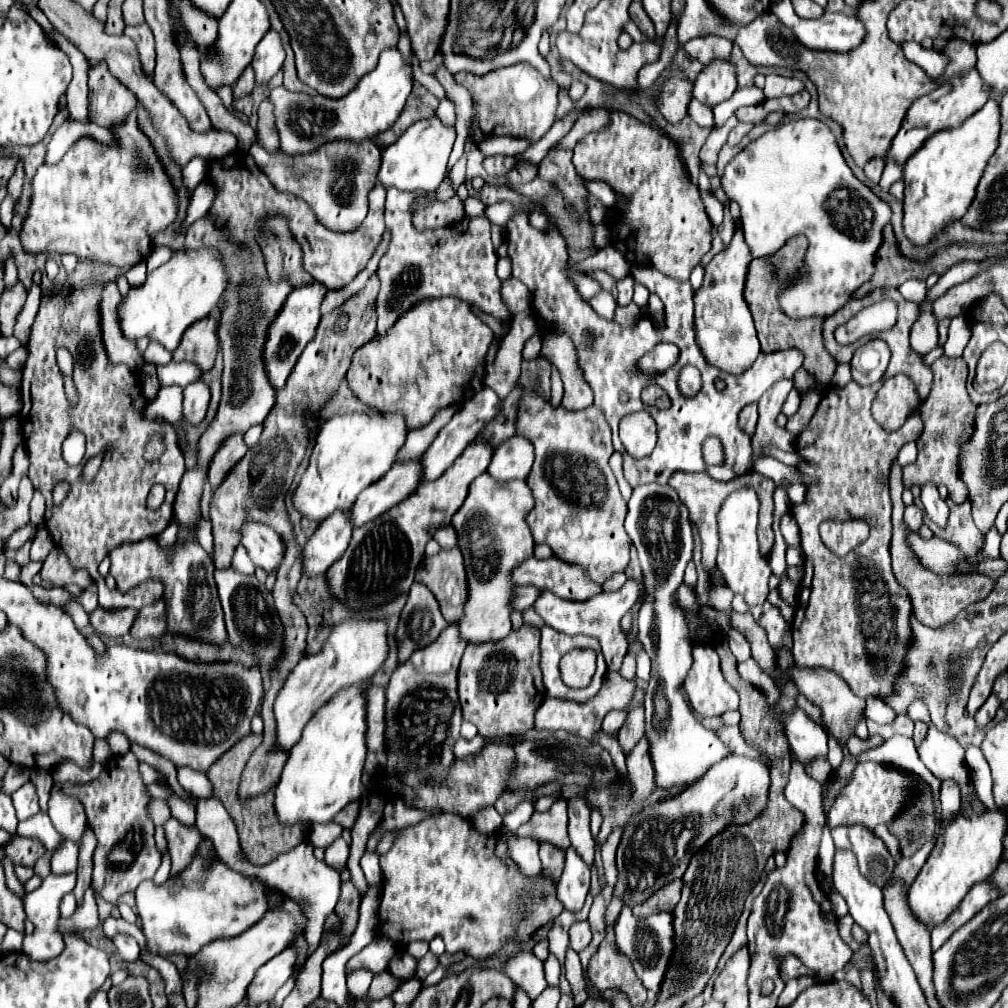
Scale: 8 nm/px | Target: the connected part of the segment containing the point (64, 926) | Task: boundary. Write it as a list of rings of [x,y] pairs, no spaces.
[[[89,891],[83,899],[83,903],[79,905],[79,909],[73,913],[73,917],[69,919],[61,919],[59,931],[65,933],[69,931],[69,927],[73,927],[77,933],[85,931],[85,929],[95,929],[99,925],[99,917],[97,917],[97,901],[95,895]]]

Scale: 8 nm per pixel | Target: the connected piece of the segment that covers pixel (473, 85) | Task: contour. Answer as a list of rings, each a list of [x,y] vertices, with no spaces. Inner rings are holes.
[[[519,63],[495,69],[483,77],[477,77],[473,73],[455,73],[453,79],[457,85],[463,85],[473,93],[477,123],[487,137],[507,135],[507,137],[529,137],[531,141],[539,141],[555,121],[559,85],[553,79],[543,79],[543,75],[533,65]],[[503,105],[507,111],[505,115],[499,113],[499,107],[503,109]],[[479,109],[489,109],[489,119],[483,123]]]

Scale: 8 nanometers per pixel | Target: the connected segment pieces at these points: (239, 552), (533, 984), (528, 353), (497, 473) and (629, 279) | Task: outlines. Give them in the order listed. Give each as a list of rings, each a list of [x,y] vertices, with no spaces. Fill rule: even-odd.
[[[237,545],[235,553],[233,553],[231,569],[239,571],[239,573],[253,573],[253,571],[255,571],[255,565],[253,565],[253,561],[249,559],[249,555],[247,555],[247,551],[245,551],[243,545]]]
[[[521,949],[511,955],[505,963],[505,973],[511,977],[513,983],[521,985],[531,999],[535,999],[547,985],[543,961],[535,957],[535,953],[529,949]]]
[[[533,335],[533,337],[529,337],[529,339],[525,341],[523,359],[531,361],[531,359],[535,359],[539,353],[541,353],[541,337],[539,337],[539,335]]]
[[[513,435],[511,439],[499,443],[495,447],[495,457],[487,469],[497,481],[511,481],[511,479],[525,479],[533,465],[533,449],[531,441],[521,435]]]
[[[627,275],[625,279],[617,281],[617,289],[619,289],[617,303],[619,303],[621,307],[631,303],[631,299],[633,299],[633,285],[635,285],[635,279],[633,279],[633,275]]]

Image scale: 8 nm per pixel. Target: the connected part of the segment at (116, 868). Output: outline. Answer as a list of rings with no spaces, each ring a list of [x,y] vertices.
[[[125,753],[107,763],[99,779],[83,785],[61,785],[63,793],[71,793],[73,797],[77,797],[87,811],[89,827],[97,837],[97,847],[93,853],[93,889],[111,905],[115,905],[123,893],[135,891],[141,881],[153,879],[159,865],[159,849],[153,841],[155,827],[145,815],[149,795],[143,789],[137,767],[137,757],[133,753]]]

